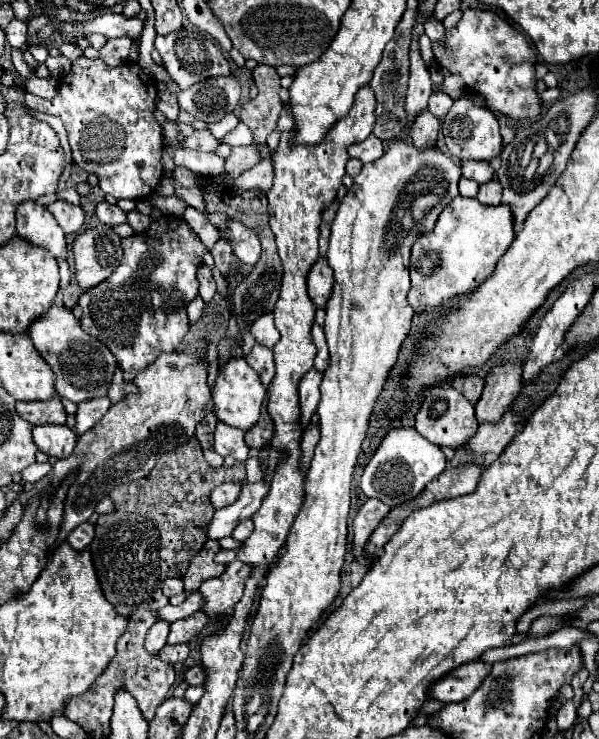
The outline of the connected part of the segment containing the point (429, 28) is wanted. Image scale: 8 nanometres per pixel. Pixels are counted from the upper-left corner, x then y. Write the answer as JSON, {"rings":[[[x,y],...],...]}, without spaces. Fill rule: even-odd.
{"rings":[[[432,16],[430,22],[426,24],[426,36],[430,38],[430,42],[438,42],[438,40],[444,40],[444,26]]]}

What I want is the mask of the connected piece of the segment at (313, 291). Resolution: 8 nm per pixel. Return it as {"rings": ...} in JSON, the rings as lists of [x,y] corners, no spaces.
{"rings":[[[318,258],[308,272],[308,296],[318,308],[326,308],[332,288],[334,288],[332,268],[328,266],[326,258]]]}

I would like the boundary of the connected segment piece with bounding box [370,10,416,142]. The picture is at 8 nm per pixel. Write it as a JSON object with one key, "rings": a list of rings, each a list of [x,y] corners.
{"rings":[[[406,10],[402,20],[398,22],[398,28],[390,40],[390,44],[386,44],[386,52],[382,54],[382,64],[378,64],[378,68],[374,70],[374,78],[370,82],[372,90],[376,92],[376,126],[374,126],[374,136],[378,136],[384,142],[396,140],[404,126],[408,124],[408,116],[404,110],[404,98],[406,98],[406,88],[408,88],[408,52],[410,52],[410,34],[412,34],[412,26],[416,22],[416,10]]]}

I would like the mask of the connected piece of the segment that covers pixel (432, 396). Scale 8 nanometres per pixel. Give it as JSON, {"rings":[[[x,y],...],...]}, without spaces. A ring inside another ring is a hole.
{"rings":[[[448,384],[448,386],[432,388],[426,394],[426,398],[416,414],[416,430],[432,444],[448,446],[448,448],[456,450],[462,444],[466,444],[466,440],[470,440],[470,436],[474,436],[474,432],[478,430],[478,420],[474,416],[474,406],[458,390],[454,390]]]}

